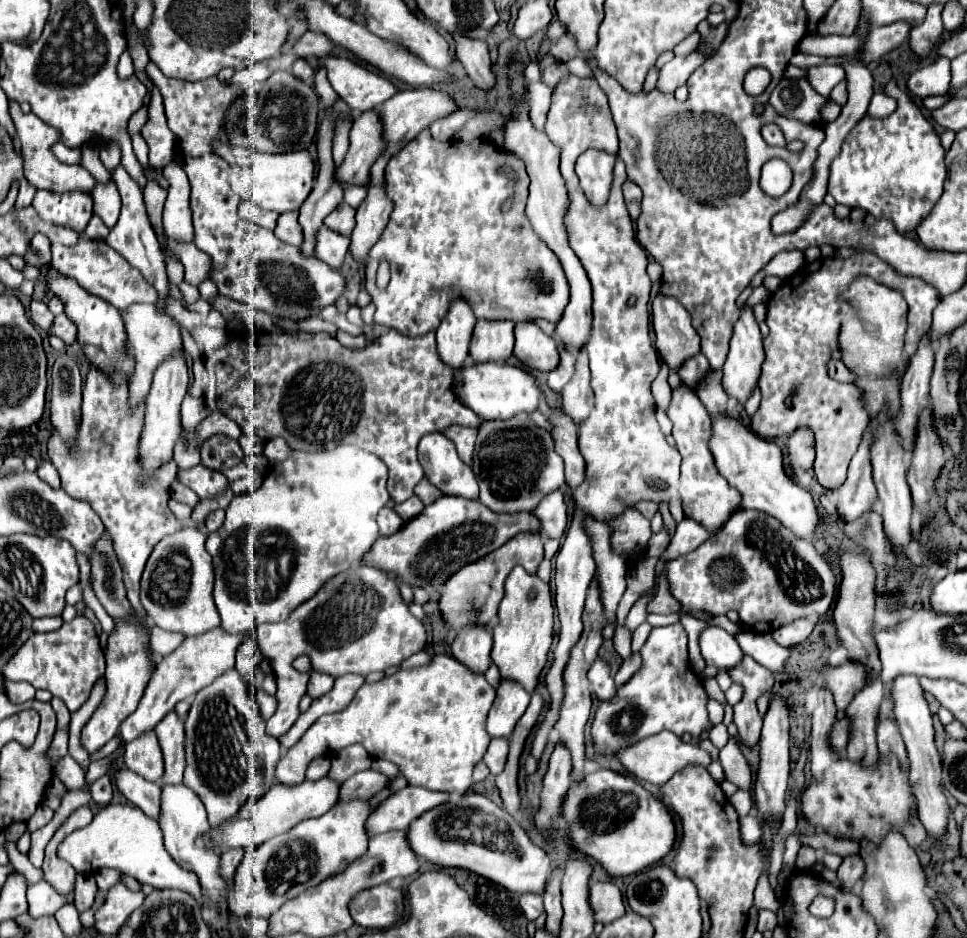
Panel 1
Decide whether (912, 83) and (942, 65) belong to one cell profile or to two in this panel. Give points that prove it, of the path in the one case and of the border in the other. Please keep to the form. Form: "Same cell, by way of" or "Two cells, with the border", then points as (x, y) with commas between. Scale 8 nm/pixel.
Same cell, by way of (925, 76)

